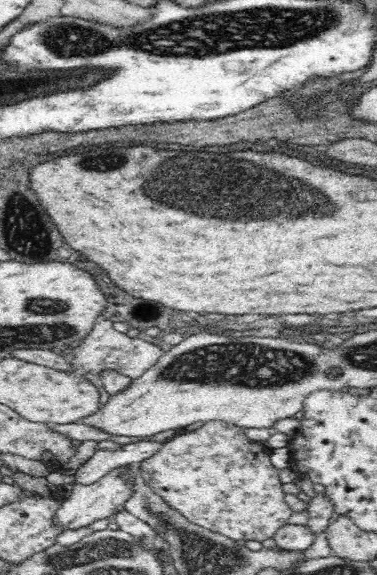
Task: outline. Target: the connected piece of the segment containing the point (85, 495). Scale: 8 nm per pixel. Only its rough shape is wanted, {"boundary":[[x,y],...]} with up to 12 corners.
{"boundary":[[123,466],[97,483],[74,484],[56,526],[77,530],[114,517],[134,486]]}

